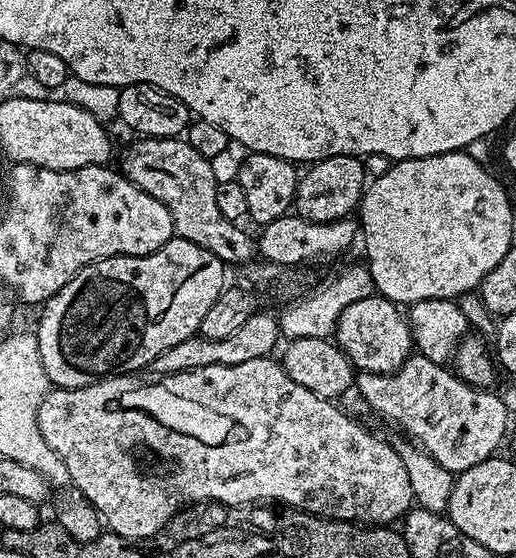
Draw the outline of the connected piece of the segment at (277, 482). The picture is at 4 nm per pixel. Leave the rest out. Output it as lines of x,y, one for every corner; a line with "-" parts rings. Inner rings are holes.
267,357
264,359
253,359
252,361
244,361
240,365
208,365
207,367
198,365
195,367
195,371
180,369
174,375
159,375
151,378
149,380
151,383
142,383
139,387
137,381
134,380
137,378
131,377
129,374
98,377
81,387
60,387
51,389
40,405
40,409
38,410
38,424
40,425
40,433
44,433
44,441
48,441
48,445
52,445
52,449
60,457
60,461
64,461
64,465
70,474
70,483
72,484
72,487
75,487
75,489
78,490
75,492
77,492
81,498
85,499
87,503
92,503
94,505
99,516
104,520
105,526
109,528
113,534
131,541
137,541
139,539
153,540
155,535
167,530
167,523
170,522
170,519
173,518
178,511
181,511
181,509
189,504
205,503
207,501
213,501
223,505
254,505
259,501
269,501
274,505
277,505
276,503
282,503
281,505
285,505
287,508
298,508
310,515
319,515
326,519
343,519
344,522
348,523
369,525
393,524
395,522
393,519
401,520
406,512
411,510
412,504
414,503
412,481
408,481
408,469
404,469
404,461
398,455
397,450
395,450
393,446
389,447
384,440
377,439
368,428
361,427
356,420
349,419
349,417
338,408
339,404
337,402
325,399
324,397
316,397
316,393
312,393
312,389
304,389
304,385
296,385
296,381
292,381
292,377
288,377
288,373
282,368
281,362
279,362
277,358

